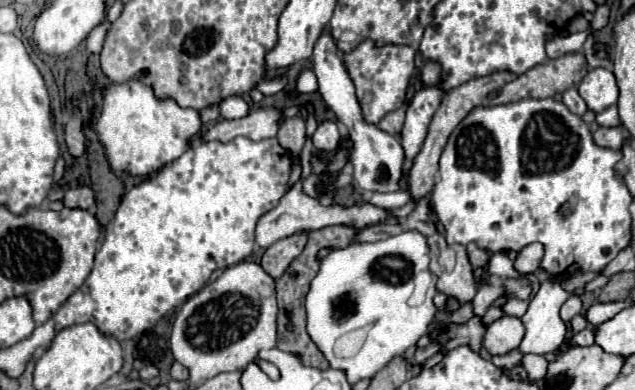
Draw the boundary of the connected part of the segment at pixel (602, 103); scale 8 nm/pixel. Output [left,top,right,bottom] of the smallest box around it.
[579,68,619,112]

